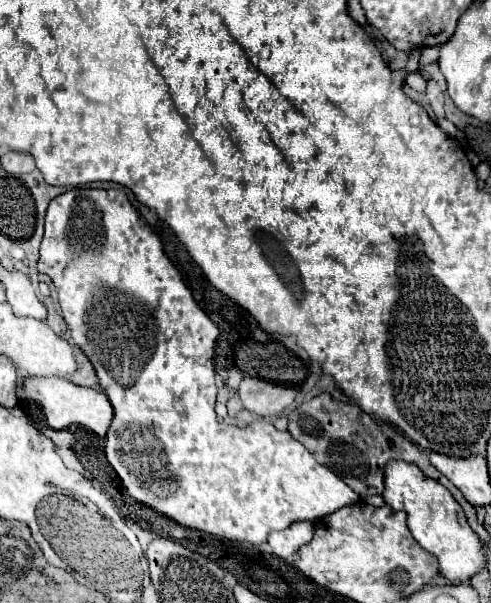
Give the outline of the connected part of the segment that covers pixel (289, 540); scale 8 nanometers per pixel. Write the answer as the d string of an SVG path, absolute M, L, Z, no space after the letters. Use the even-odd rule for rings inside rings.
M297 521L289 529L283 529L277 535L269 535L269 547L273 555L287 559L295 557L301 545L307 545L313 539L313 523L309 521Z

